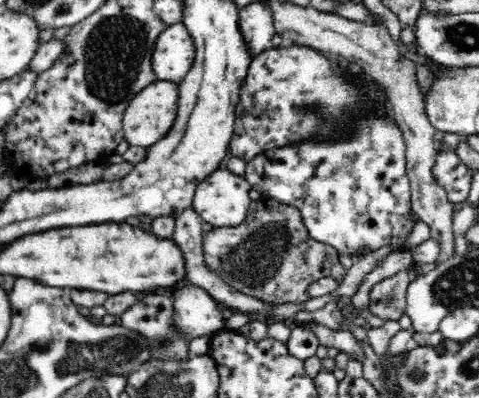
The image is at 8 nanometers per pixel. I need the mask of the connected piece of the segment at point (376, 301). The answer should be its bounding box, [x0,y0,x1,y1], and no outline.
[368,263,420,321]

